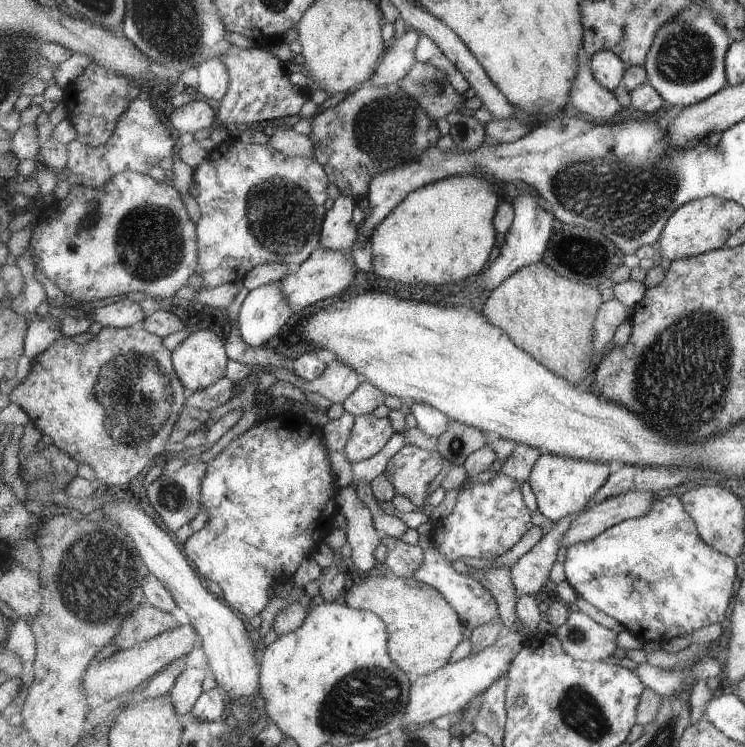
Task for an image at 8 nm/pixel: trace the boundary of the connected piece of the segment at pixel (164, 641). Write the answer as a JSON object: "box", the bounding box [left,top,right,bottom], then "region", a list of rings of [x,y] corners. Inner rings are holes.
{"box":[82,624,200,699],"region":[[[193,624],[180,625],[175,630],[136,644],[133,648],[116,651],[110,657],[101,659],[101,662],[93,662],[91,670],[87,670],[82,678],[82,689],[85,694],[89,694],[91,690],[93,696],[117,699],[145,684],[153,674],[161,672],[171,661],[188,655],[193,648],[199,647],[200,643],[200,636]]]}

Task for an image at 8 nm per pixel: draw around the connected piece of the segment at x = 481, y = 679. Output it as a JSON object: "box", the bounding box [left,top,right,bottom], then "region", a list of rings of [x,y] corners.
{"box":[403,632,528,730],"region":[[[506,632],[491,646],[479,654],[467,658],[422,677],[412,678],[408,707],[404,716],[403,730],[409,725],[431,725],[439,716],[462,712],[462,710],[477,696],[491,688],[491,684],[510,670],[513,660],[521,652],[528,640],[519,632]]]}

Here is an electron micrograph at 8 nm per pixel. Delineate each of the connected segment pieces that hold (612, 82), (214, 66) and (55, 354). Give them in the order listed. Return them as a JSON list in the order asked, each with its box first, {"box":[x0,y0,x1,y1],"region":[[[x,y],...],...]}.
[{"box":[590,51,626,92],"region":[[[599,51],[591,60],[590,67],[596,81],[613,92],[624,81],[626,64],[613,51]]]},{"box":[196,57,230,104],"region":[[[220,57],[201,62],[196,71],[198,72],[197,95],[214,104],[221,102],[230,87],[230,72]]]},{"box":[9,325,189,489],"region":[[[143,325],[122,329],[102,327],[98,334],[84,345],[77,344],[70,337],[59,339],[49,350],[42,352],[32,360],[30,373],[13,390],[9,397],[11,402],[17,404],[43,434],[47,434],[52,438],[54,444],[59,449],[63,449],[67,454],[71,454],[78,463],[88,464],[92,467],[96,472],[96,481],[101,483],[101,487],[106,489],[116,489],[118,486],[129,484],[135,476],[139,476],[147,466],[151,465],[159,454],[165,452],[167,444],[170,443],[170,434],[176,428],[177,421],[180,420],[181,411],[188,404],[189,399],[185,385],[181,382],[175,370],[172,350],[169,350],[169,347],[165,346],[162,336],[157,336],[149,332],[143,328]]]}]

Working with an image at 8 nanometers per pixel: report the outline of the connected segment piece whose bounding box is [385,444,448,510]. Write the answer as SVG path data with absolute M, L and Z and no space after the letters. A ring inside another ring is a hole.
M406 444L388 461L385 470L392 471L392 485L396 493L412 500L421 510L428 509L429 486L443 470L447 459L438 451L425 450L419 446Z

